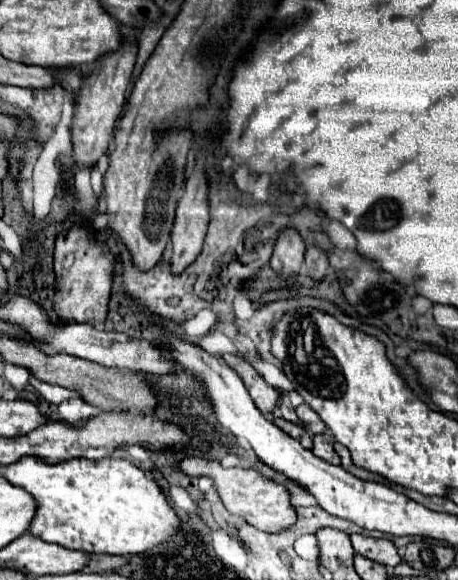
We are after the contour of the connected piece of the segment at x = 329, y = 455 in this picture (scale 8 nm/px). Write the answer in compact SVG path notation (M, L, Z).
M316 434L314 436L314 446L312 452L318 454L320 458L324 458L330 464L340 464L340 456L334 450L334 438L328 434Z

